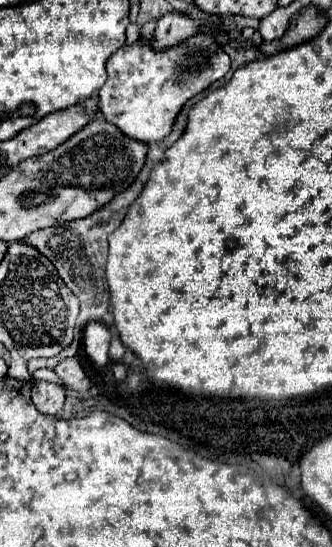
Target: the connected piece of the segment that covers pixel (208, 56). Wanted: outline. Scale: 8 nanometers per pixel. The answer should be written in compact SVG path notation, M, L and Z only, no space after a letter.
M198 33L166 51L154 51L152 43L144 43L142 39L132 45L122 45L110 55L106 69L108 79L98 91L100 113L124 135L130 135L130 139L152 143L170 133L174 117L188 99L230 71L230 57L214 37Z

